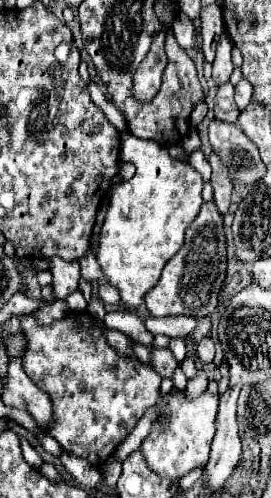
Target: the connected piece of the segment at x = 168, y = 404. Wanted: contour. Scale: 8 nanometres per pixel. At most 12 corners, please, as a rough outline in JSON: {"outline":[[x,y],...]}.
{"outline":[[209,390],[165,402],[139,450],[159,476],[205,466],[219,400]]}

